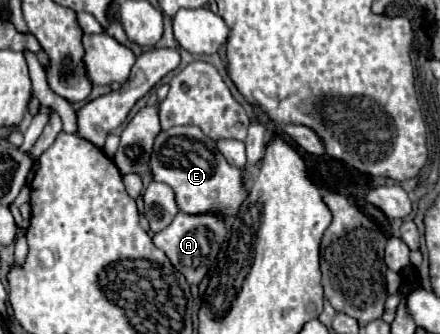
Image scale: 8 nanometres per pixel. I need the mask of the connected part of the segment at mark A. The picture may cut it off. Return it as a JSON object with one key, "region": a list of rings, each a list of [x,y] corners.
{"region":[[[179,212],[165,230],[161,230],[159,234],[153,236],[153,244],[167,254],[171,264],[187,278],[187,282],[191,286],[197,286],[207,276],[209,268],[213,266],[221,246],[225,244],[227,232],[229,230],[227,230],[225,220],[219,218],[217,214],[211,214],[211,212],[183,214],[183,212]]]}

